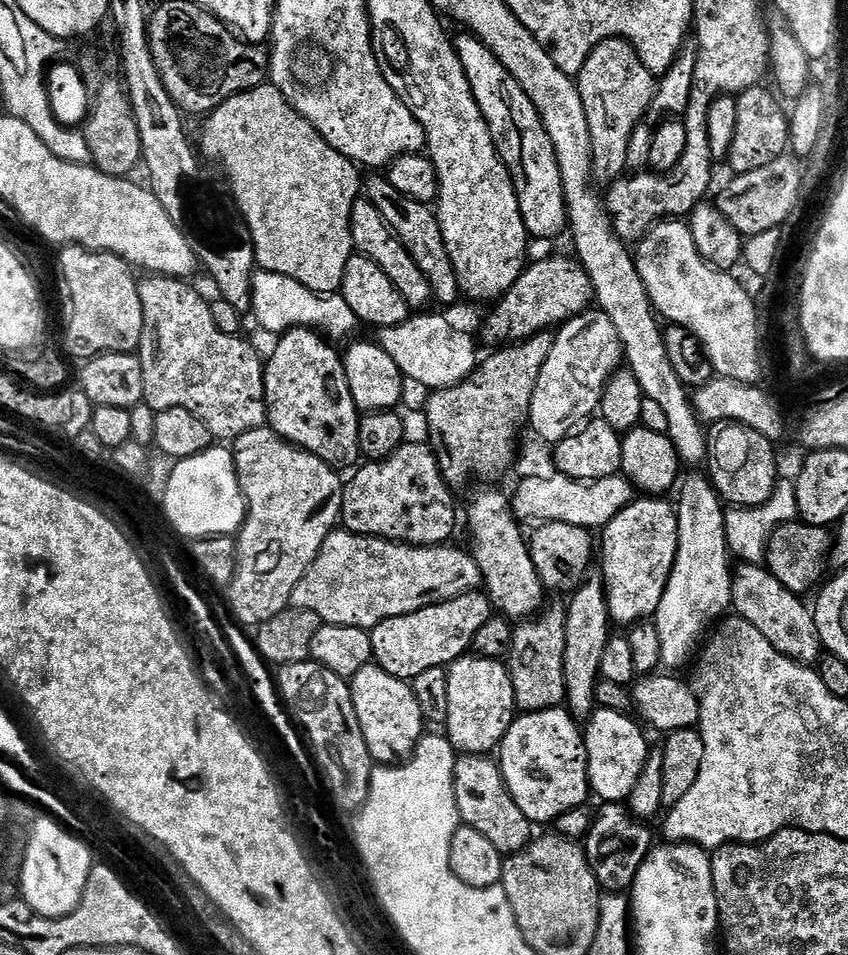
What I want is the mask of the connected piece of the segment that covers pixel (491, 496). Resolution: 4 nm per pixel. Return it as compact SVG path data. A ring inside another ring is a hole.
M484 486L484 489L482 489L474 498L472 504L468 508L468 524L474 534L474 542L476 544L476 548L473 549L473 556L475 560L478 562L481 579L483 580L487 595L489 596L489 599L492 601L493 605L495 607L502 608L503 612L508 616L524 616L520 618L530 618L534 615L537 615L542 609L543 609L543 602L544 602L544 592L546 593L546 585L541 582L541 576L538 574L537 566L534 565L533 562L533 556L531 547L529 544L529 541L527 540L527 537L522 534L522 530L520 528L521 523L519 522L519 519L516 518L515 512L512 507L511 499L509 498L509 495L507 496L500 490L496 490L492 488L494 486Z

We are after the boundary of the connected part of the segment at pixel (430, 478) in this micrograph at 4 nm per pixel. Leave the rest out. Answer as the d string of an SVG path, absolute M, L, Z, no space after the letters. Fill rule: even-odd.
M405 442L391 456L355 469L356 477L352 481L349 479L344 489L342 524L347 531L417 546L444 546L451 541L448 539L456 532L456 500L438 463L437 453L425 444Z

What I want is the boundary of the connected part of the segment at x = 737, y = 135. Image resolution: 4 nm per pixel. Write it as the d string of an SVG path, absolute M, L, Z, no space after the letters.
M765 86L747 88L735 97L736 129L732 132L732 149L728 152L728 164L733 173L758 170L789 151L792 138L792 125L789 113L785 110L781 97Z

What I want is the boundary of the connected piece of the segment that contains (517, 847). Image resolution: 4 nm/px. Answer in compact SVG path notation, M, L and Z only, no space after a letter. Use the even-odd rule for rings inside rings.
M484 754L461 755L456 761L455 784L461 821L467 827L478 830L478 834L490 838L490 842L494 842L501 854L519 854L533 843L533 821L528 820L526 814L522 814L522 810L508 792L504 775L495 759Z

